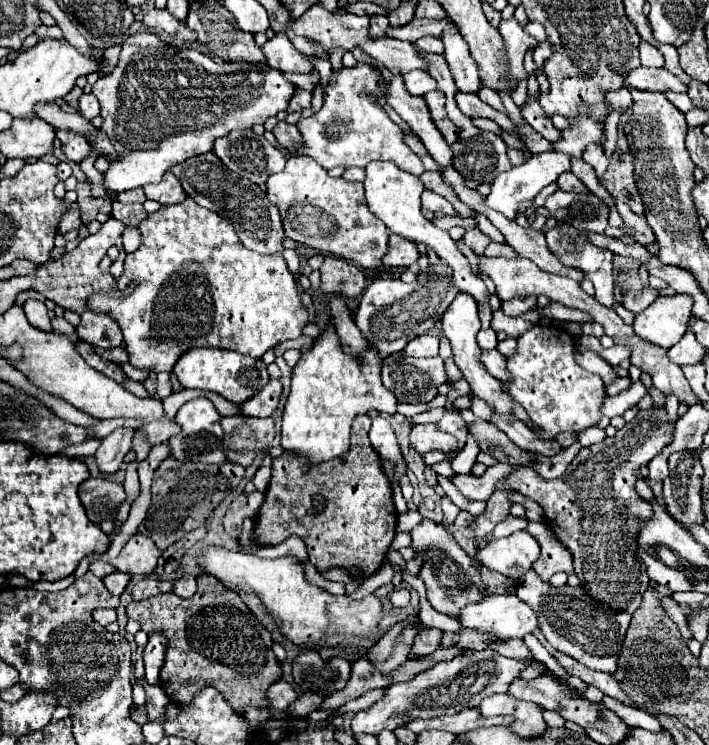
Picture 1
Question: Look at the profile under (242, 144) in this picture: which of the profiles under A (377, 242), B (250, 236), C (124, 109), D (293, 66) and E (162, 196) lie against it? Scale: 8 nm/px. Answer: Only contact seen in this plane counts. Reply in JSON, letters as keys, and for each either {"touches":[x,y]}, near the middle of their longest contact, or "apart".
{"A":{"touches":[278,172]},"B":{"touches":[233,170]},"C":{"touches":[227,134]},"D":"apart","E":"apart"}

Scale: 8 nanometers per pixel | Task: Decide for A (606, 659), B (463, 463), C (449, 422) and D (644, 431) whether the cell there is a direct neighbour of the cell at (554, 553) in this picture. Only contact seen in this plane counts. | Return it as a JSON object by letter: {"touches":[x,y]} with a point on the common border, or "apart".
{"A":{"touches":[539,576]},"B":"apart","C":"apart","D":{"touches":[562,544]}}

